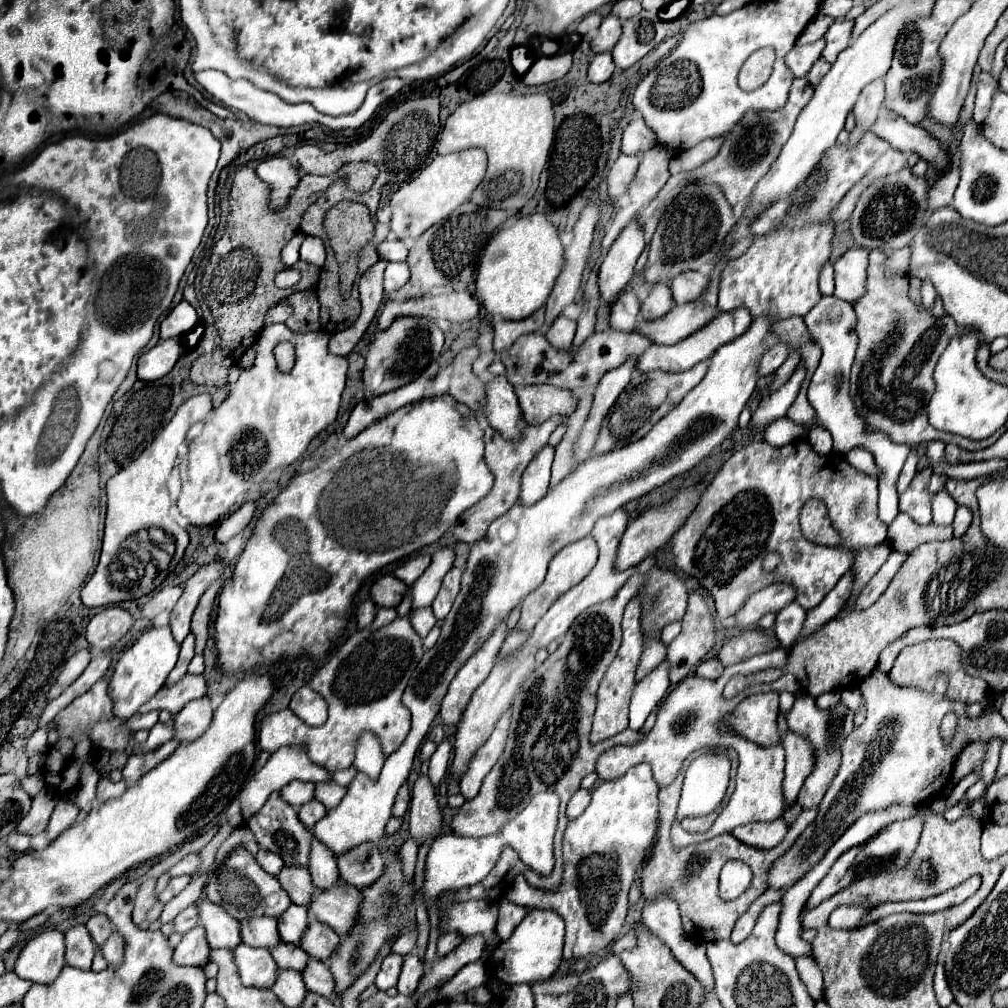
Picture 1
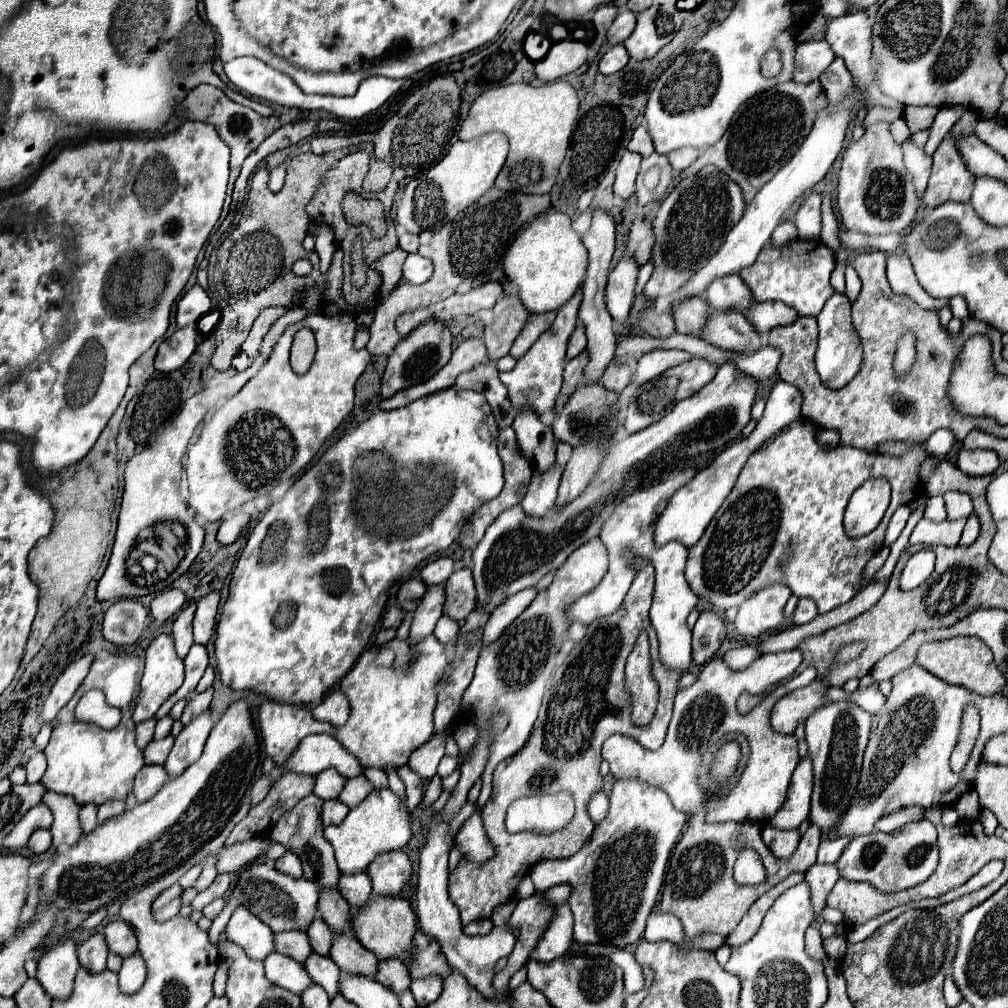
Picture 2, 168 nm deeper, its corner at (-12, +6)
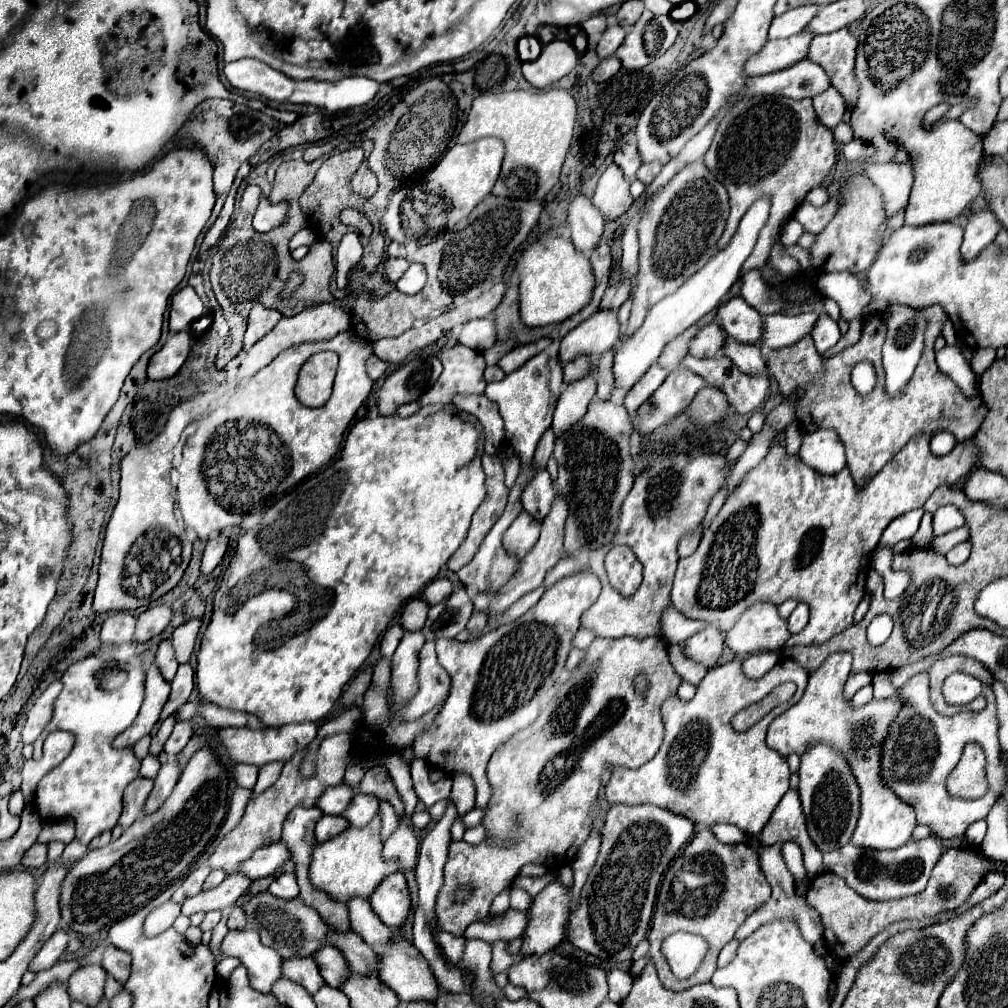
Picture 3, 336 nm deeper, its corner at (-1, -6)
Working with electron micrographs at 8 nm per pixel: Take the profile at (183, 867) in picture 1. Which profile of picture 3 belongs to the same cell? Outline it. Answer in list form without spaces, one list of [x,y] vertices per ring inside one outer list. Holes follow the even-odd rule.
[[[276,842],[276,844],[270,844],[270,846],[264,846],[264,848],[256,850],[252,854],[252,858],[242,862],[236,872],[244,874],[252,880],[264,878],[264,876],[274,874],[288,858],[290,858],[288,848],[284,848],[284,844],[280,844],[280,842]]]

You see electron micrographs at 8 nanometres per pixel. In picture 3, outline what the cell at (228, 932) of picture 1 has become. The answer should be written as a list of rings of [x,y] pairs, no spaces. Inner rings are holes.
[[[230,930],[222,940],[222,954],[240,958],[248,970],[250,986],[260,992],[270,992],[274,980],[278,980],[282,956],[260,942],[260,934],[254,930]]]

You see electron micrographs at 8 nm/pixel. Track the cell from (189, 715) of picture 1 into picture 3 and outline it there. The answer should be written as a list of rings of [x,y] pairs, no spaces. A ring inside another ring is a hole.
[[[170,758],[166,764],[162,764],[162,768],[160,768],[156,780],[154,780],[154,788],[152,788],[152,792],[150,792],[148,800],[146,800],[146,806],[144,806],[146,814],[150,814],[156,808],[160,808],[160,804],[174,790],[180,774],[182,774],[182,764],[176,758]]]

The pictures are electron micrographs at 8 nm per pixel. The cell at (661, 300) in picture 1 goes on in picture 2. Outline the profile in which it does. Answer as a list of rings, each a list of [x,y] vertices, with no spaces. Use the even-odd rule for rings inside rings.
[[[703,298],[685,300],[683,304],[679,304],[679,306],[673,310],[673,318],[675,318],[677,332],[701,336],[703,326],[707,324],[709,314],[711,314],[709,304],[707,304]]]

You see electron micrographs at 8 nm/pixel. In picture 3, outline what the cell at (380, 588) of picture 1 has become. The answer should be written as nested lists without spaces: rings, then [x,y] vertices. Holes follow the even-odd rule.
[[[410,598],[400,614],[400,624],[404,630],[422,630],[424,616],[428,614],[428,604],[422,598]]]

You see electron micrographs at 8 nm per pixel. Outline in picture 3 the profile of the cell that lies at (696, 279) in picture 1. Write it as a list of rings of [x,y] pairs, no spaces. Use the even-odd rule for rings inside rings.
[[[732,296],[716,308],[718,326],[734,340],[744,344],[758,344],[762,336],[760,314],[744,302],[742,296]]]

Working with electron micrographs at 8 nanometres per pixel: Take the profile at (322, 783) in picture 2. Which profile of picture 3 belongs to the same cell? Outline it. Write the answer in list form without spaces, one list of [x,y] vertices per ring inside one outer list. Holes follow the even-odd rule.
[[[338,784],[338,786],[330,786],[324,790],[324,794],[318,798],[316,806],[324,812],[324,814],[342,814],[344,808],[348,806],[350,798],[352,798],[354,790],[348,784]]]

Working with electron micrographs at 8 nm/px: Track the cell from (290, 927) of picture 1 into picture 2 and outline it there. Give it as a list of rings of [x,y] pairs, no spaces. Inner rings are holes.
[[[315,918],[313,924],[309,926],[307,930],[307,936],[309,936],[309,942],[313,946],[313,950],[321,956],[329,956],[329,950],[331,950],[331,940],[333,940],[333,932],[329,930],[329,926],[321,920],[321,918]]]

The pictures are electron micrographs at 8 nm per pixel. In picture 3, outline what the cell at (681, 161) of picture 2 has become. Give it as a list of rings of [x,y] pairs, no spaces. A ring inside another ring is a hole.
[[[650,162],[650,164],[642,164],[640,170],[636,172],[636,178],[642,180],[644,184],[650,184],[662,170],[662,164],[660,162]]]

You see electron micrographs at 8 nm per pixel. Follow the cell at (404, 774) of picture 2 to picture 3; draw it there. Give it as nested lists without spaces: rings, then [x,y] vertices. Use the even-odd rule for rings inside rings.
[[[374,766],[364,774],[364,778],[360,782],[360,792],[388,800],[394,806],[396,814],[404,816],[404,802],[402,802],[400,794],[396,792],[396,786],[384,766]]]

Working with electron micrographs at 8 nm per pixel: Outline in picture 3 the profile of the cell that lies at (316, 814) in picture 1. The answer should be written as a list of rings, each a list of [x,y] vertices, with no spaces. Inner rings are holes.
[[[322,816],[316,824],[316,840],[326,842],[332,836],[340,834],[344,828],[348,828],[348,822],[342,816]]]

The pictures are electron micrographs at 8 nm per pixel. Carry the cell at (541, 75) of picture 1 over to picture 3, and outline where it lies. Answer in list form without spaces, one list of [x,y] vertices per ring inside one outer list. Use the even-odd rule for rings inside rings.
[[[556,40],[544,46],[542,54],[534,62],[524,62],[522,64],[522,74],[524,78],[534,86],[534,88],[548,88],[578,64],[578,52],[574,50],[572,44]]]

